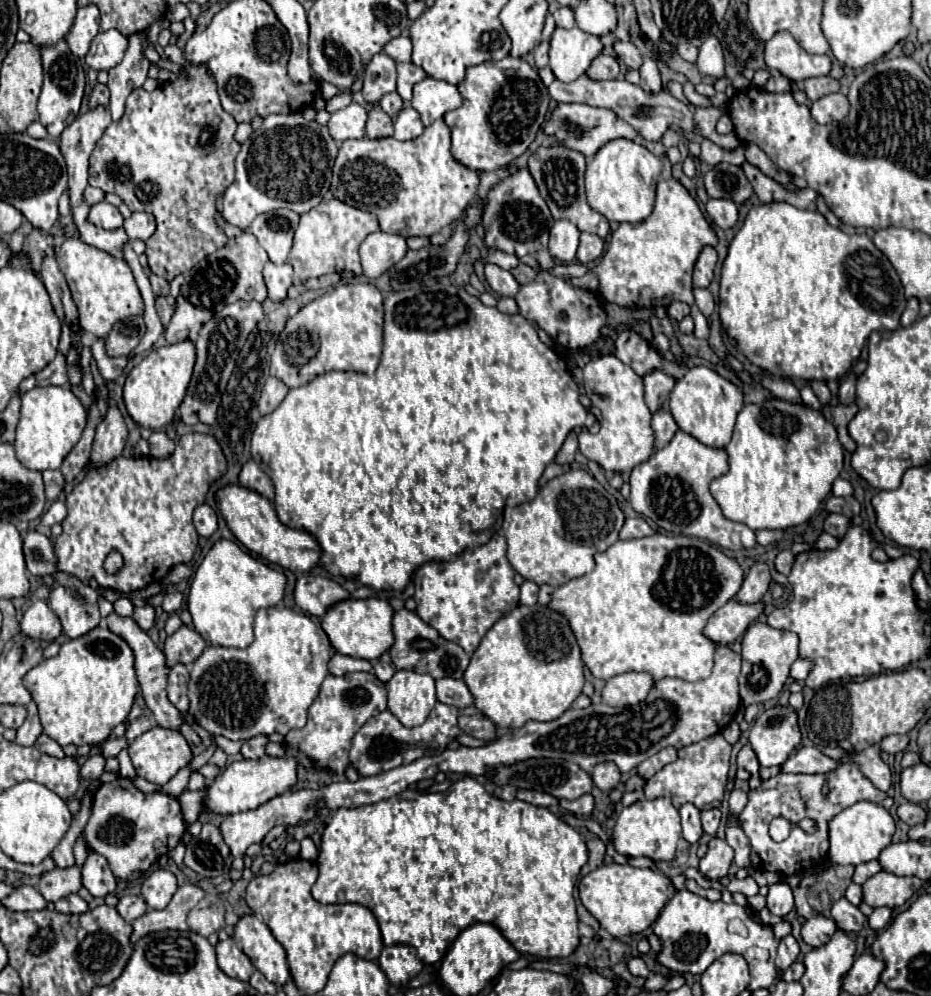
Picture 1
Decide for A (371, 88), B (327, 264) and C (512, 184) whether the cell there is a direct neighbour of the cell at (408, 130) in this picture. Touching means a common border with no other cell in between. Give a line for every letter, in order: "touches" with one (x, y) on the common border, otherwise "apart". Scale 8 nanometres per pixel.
A: apart
B: apart
C: apart

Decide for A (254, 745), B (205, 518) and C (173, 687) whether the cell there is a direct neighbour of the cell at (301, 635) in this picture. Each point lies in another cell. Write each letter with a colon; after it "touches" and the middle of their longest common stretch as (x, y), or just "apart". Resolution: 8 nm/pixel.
A: touches (257, 735)
B: apart
C: touches (187, 690)

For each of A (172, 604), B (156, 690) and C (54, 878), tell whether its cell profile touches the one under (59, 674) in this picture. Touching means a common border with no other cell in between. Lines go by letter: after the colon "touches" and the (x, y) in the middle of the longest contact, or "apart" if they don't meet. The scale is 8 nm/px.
A: apart
B: touches (130, 649)
C: apart

